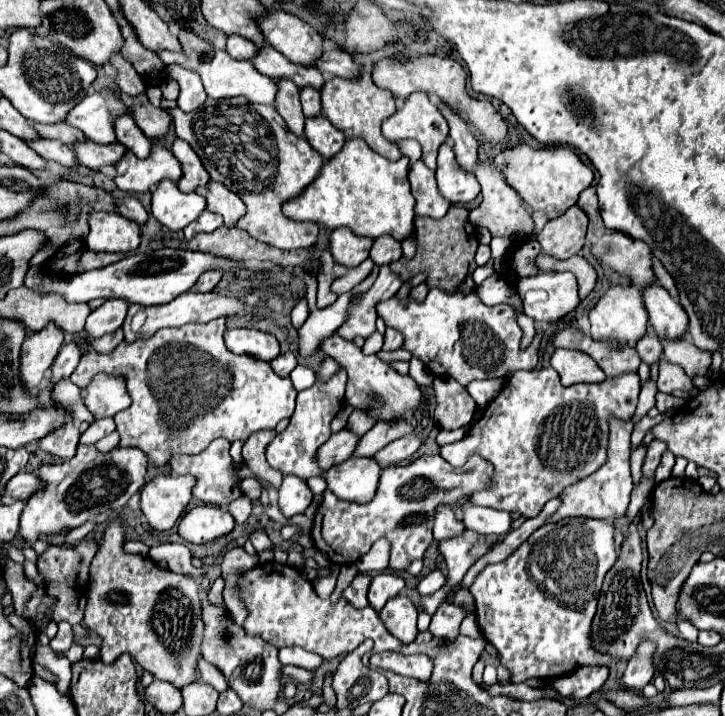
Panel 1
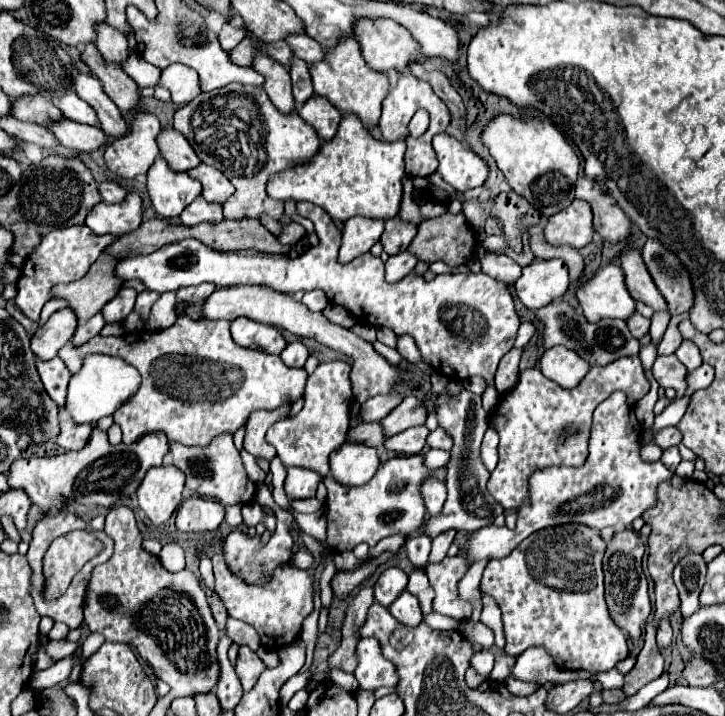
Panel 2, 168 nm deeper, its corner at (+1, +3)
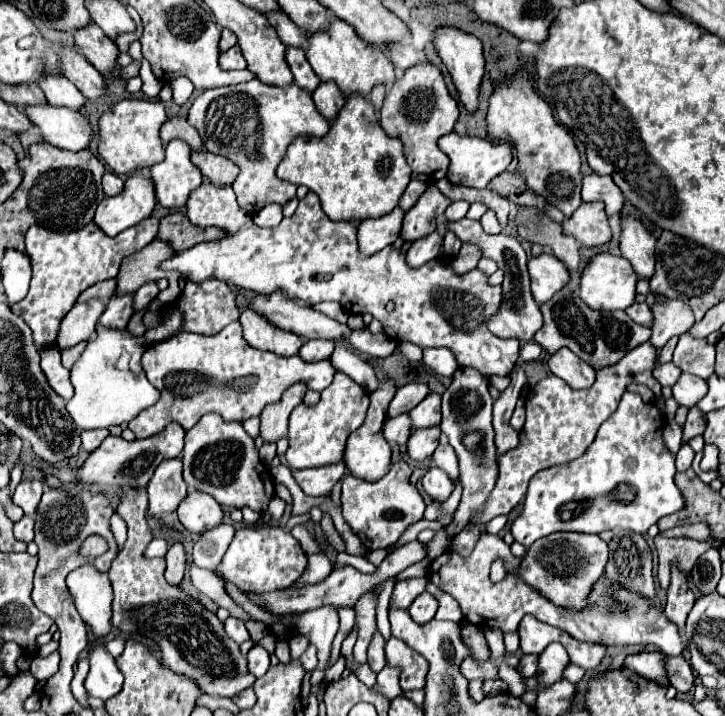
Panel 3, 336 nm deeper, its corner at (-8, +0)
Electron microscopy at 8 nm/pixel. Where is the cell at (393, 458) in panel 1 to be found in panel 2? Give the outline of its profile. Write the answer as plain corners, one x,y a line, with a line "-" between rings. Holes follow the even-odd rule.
416,426
416,428
408,428
404,430
402,434
396,434
396,436
390,436
386,440
386,450
392,450
392,452
398,452
398,454
420,454
424,444
426,444
426,436
428,436
428,428
426,426

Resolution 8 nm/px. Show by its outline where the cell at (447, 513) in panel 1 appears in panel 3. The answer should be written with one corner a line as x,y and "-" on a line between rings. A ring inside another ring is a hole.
431,465
431,469
427,471
427,475
421,479
421,485
423,489
427,491
427,495
437,501
437,503
443,503
449,499
449,495
453,493
455,489
455,481
451,481
439,467

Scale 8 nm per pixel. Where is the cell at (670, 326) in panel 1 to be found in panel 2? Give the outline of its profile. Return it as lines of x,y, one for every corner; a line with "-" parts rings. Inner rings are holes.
628,250
628,252
620,254
620,264
622,264
622,270
624,270
624,280
626,280
626,288
628,288
630,296
634,300
646,302
654,310
664,310
666,300
662,298
662,294
654,286
652,276
648,274
648,270
642,262
640,252

